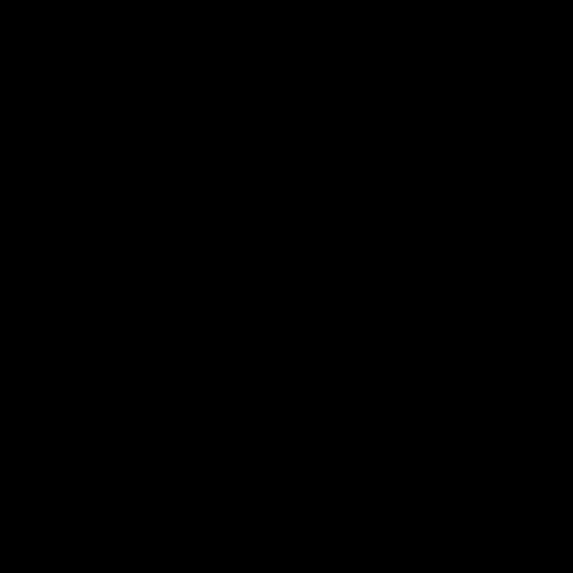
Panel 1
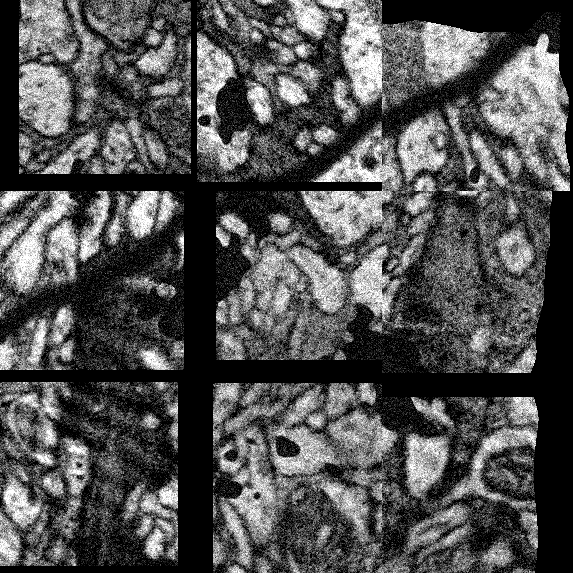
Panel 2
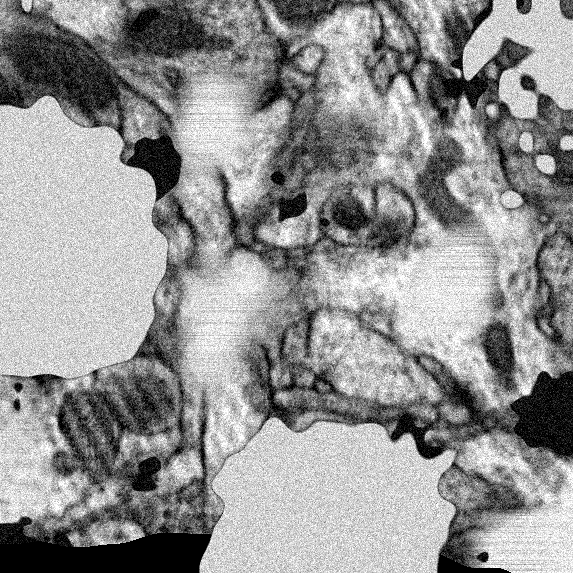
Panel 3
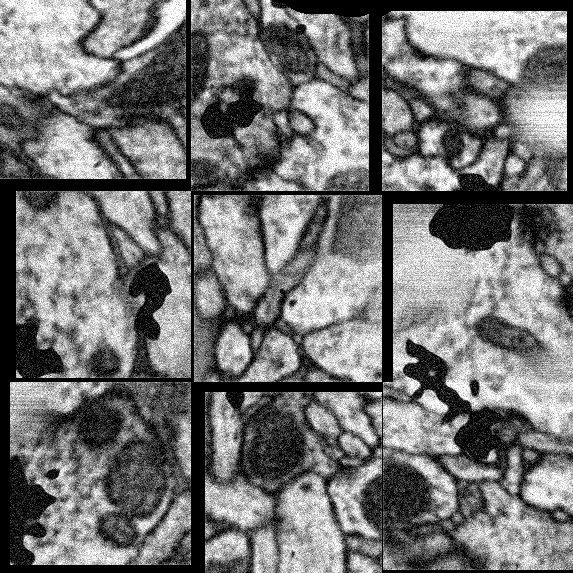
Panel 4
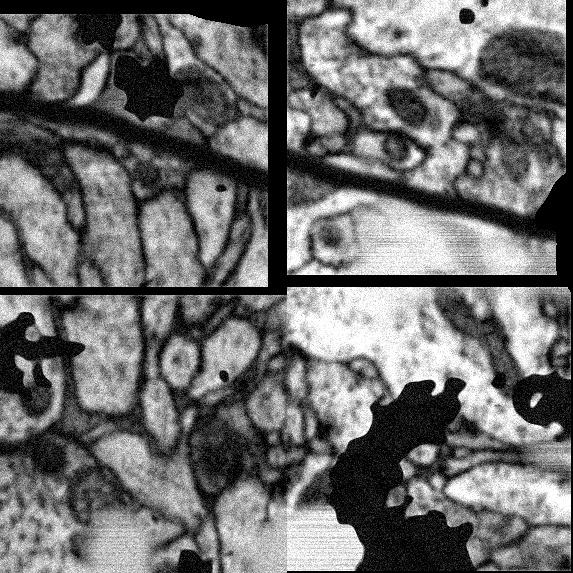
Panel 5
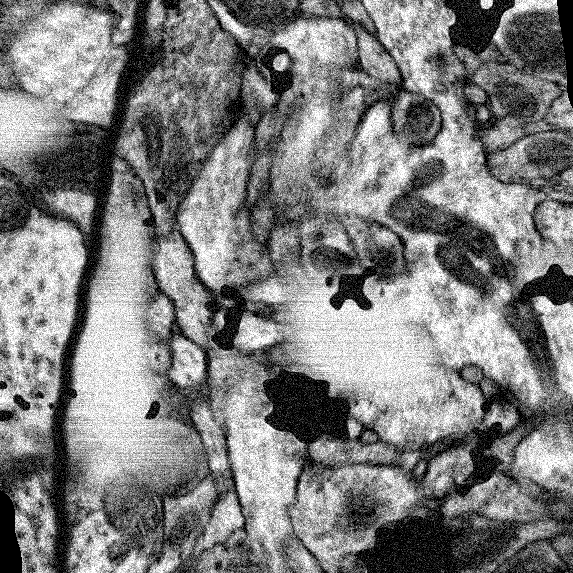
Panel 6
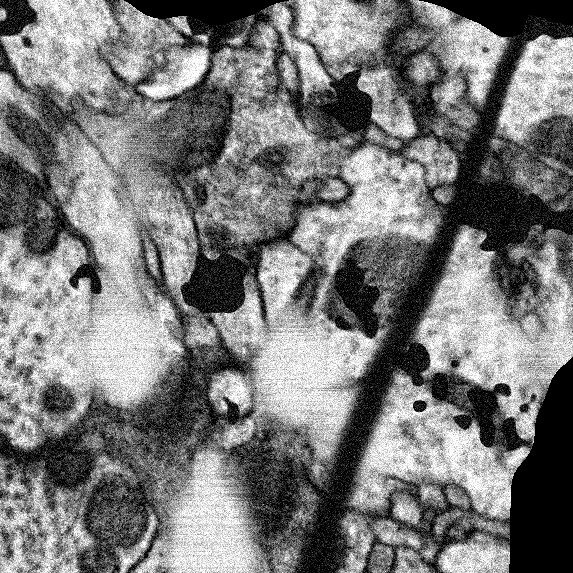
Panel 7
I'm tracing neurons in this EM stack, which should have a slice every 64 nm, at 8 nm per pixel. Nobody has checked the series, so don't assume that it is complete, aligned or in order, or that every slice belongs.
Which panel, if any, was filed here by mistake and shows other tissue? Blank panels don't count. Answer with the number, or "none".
2

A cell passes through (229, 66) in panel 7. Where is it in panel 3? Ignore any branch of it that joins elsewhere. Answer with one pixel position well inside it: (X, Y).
(199, 65)

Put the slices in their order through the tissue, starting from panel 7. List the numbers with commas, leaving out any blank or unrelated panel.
7, 4, 5, 3, 6

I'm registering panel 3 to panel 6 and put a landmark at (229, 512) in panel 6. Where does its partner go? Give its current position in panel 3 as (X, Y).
(190, 462)

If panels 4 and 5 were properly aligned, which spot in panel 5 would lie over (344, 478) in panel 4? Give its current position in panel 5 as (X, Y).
(283, 496)

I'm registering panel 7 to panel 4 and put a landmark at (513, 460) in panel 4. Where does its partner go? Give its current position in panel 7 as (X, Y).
(437, 531)

